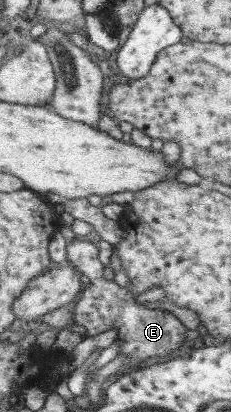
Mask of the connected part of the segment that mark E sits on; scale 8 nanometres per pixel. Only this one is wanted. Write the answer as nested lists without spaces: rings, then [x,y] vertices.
[[[75,237],[75,241],[67,243],[67,261],[70,261],[90,279],[90,286],[73,305],[73,322],[84,326],[88,337],[116,328],[118,338],[124,340],[119,347],[118,354],[128,356],[128,361],[118,371],[118,375],[114,375],[114,380],[141,368],[149,358],[169,358],[175,350],[183,346],[183,338],[187,338],[188,329],[183,326],[183,322],[175,314],[169,311],[163,312],[162,309],[147,308],[139,304],[137,298],[134,298],[135,294],[130,285],[126,284],[121,287],[117,286],[113,280],[105,279],[104,265],[99,260],[99,248],[95,243]]]

